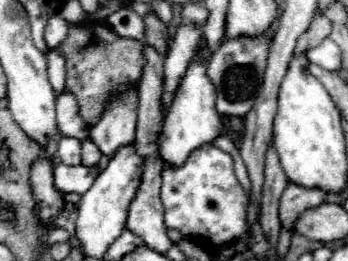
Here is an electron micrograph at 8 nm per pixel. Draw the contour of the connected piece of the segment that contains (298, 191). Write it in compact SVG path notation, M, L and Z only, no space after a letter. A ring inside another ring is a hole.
M288 184L282 198L280 198L280 210L278 210L278 218L282 228L284 226L294 226L296 218L300 218L300 214L304 214L304 210L316 208L324 202L326 192L322 190L308 190L296 184Z

